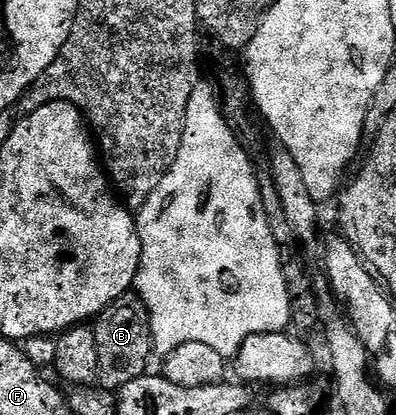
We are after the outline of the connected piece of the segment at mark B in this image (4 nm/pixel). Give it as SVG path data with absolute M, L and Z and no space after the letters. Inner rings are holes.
M129 293L107 307L94 320L94 330L98 341L98 383L103 390L111 393L130 385L149 370L148 362L154 359L152 330L148 320L148 310L139 295Z

